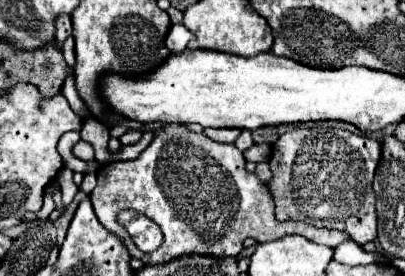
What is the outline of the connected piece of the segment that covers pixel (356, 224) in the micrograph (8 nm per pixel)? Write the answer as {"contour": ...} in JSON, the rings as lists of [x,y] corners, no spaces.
{"contour":[[[296,128],[284,132],[278,142],[272,146],[272,180],[270,192],[276,202],[276,220],[300,220],[318,228],[334,228],[352,236],[360,246],[366,242],[374,242],[376,238],[376,208],[374,208],[374,190],[372,178],[378,166],[382,148],[380,142],[366,138],[362,134],[354,134],[342,128]]]}

